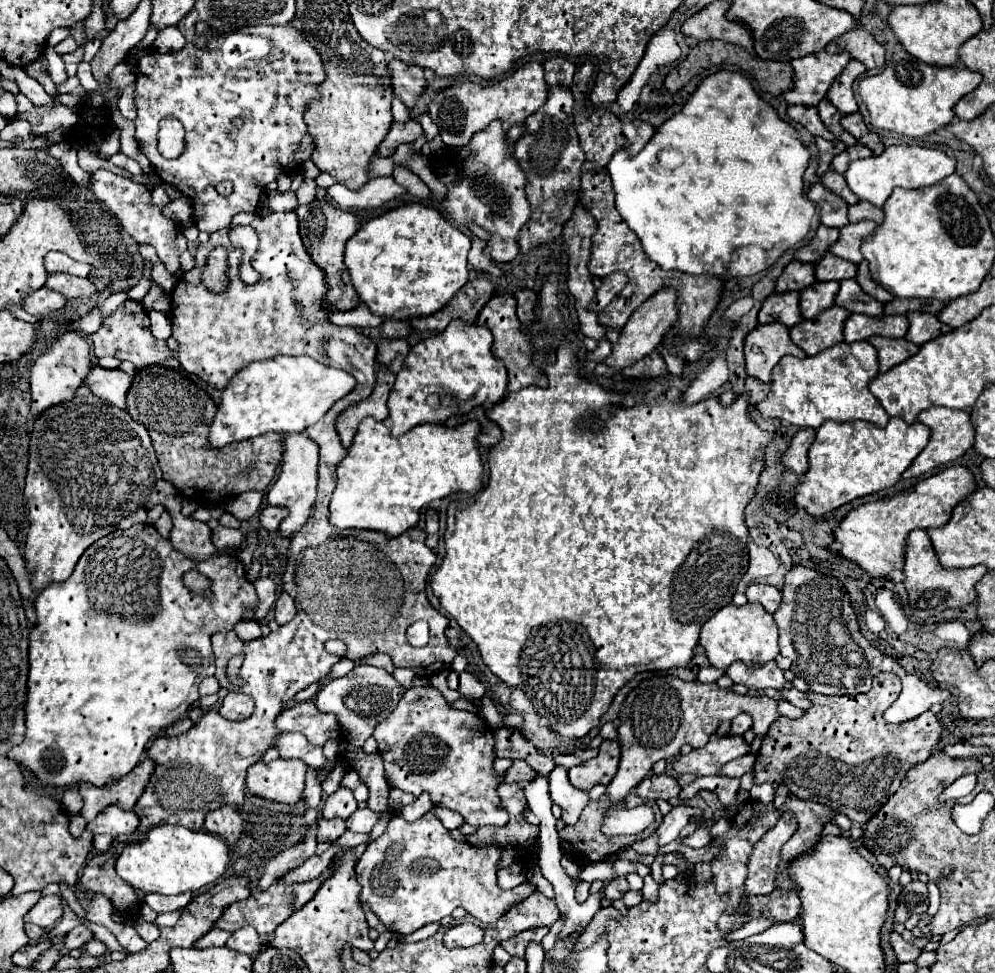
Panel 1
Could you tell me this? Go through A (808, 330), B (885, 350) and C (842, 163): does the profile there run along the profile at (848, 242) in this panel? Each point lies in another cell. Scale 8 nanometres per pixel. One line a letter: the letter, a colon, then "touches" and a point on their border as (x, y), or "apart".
A: apart
B: apart
C: apart

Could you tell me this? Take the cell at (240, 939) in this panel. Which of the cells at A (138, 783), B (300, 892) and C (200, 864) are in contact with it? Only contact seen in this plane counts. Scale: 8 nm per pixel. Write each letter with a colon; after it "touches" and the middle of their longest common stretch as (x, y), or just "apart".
A: apart
B: touches (254, 928)
C: apart

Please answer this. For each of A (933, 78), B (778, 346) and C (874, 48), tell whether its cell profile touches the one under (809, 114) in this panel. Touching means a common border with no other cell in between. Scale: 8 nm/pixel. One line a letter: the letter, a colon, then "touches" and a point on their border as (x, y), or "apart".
A: apart
B: apart
C: apart

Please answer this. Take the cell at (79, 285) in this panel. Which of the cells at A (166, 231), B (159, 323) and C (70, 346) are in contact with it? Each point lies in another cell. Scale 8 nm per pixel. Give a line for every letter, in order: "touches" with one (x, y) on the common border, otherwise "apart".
A: apart
B: apart
C: apart

